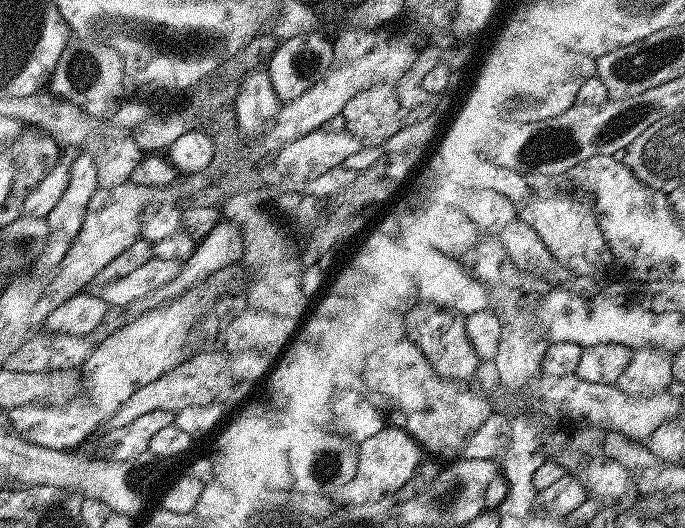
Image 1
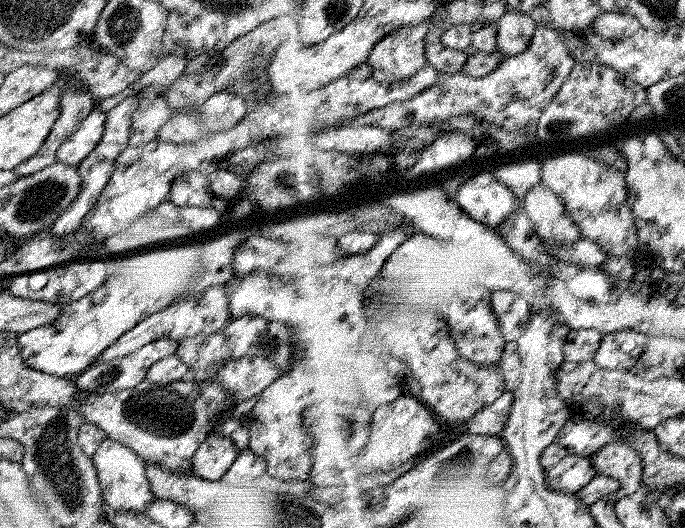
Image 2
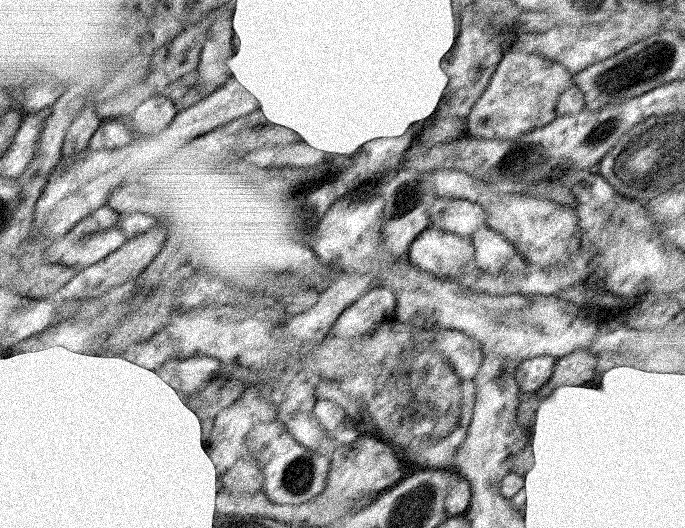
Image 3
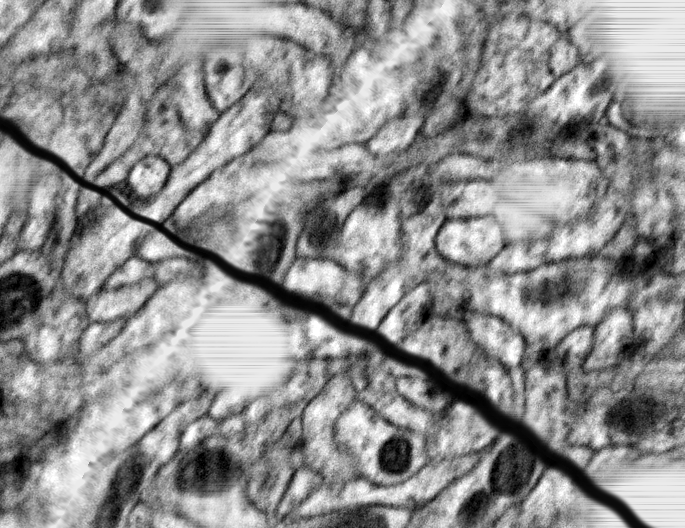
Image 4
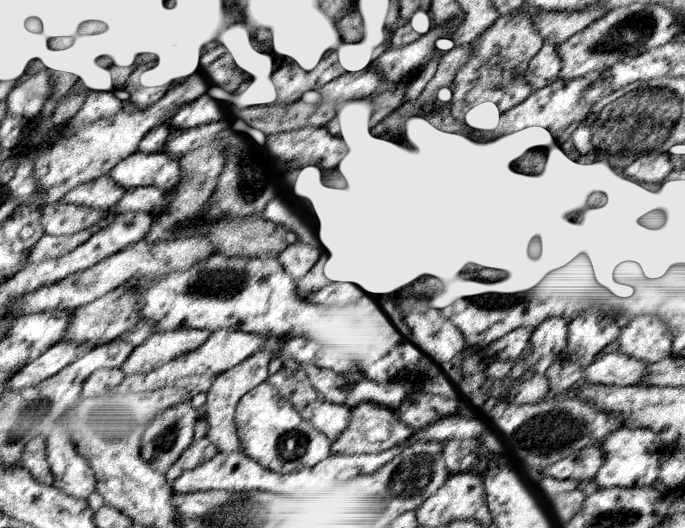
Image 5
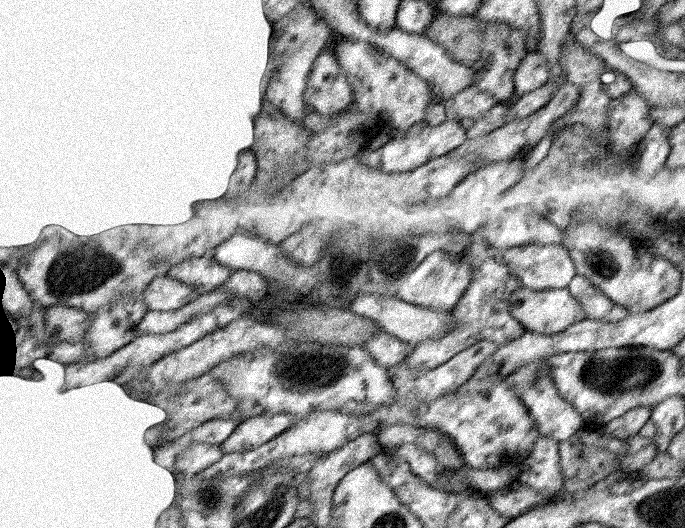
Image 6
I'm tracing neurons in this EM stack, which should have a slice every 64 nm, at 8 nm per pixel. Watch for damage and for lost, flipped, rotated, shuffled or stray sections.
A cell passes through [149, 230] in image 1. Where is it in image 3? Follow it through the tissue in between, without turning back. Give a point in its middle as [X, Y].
[132, 197]

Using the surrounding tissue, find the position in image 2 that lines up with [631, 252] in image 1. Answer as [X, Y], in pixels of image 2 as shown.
[657, 238]

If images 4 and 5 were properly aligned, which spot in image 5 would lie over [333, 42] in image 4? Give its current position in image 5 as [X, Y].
[331, 2]

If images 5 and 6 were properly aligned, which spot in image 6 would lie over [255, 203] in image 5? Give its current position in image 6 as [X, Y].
[344, 297]

